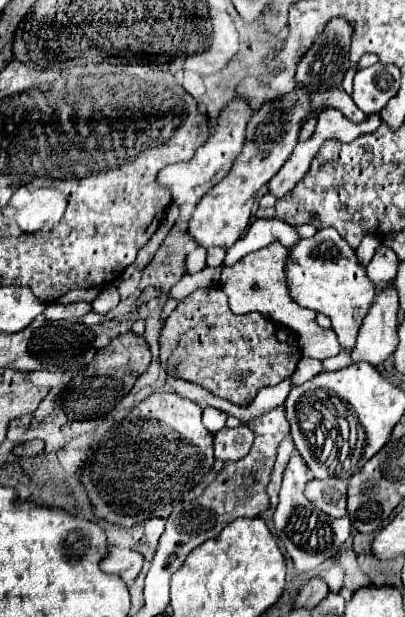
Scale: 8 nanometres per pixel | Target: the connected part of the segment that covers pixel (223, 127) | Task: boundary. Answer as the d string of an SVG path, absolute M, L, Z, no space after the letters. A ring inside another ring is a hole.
M245 99L231 101L221 111L221 117L217 119L217 123L211 123L209 141L203 147L199 147L199 151L195 153L195 157L191 161L167 165L157 173L157 185L163 187L163 189L169 189L171 205L177 205L177 207L181 207L181 205L197 205L201 201L201 197L215 183L221 181L221 177L233 165L233 157L237 157L237 153L241 151L241 147L245 143L245 123L249 121L251 113L253 113L253 107Z

